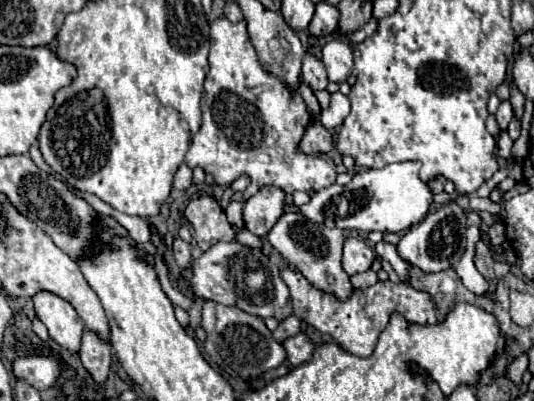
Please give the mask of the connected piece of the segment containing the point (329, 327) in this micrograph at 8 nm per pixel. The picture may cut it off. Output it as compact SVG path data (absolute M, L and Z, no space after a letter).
M285 266L281 270L281 278L291 290L291 300L293 300L293 314L315 326L321 334L329 334L333 342L337 342L345 352L355 354L355 356L371 356L377 344L379 334L385 330L389 324L389 318L393 312L399 312L407 322L411 324L437 324L437 304L429 292L415 290L407 284L393 284L391 280L377 282L375 286L369 286L365 290L355 290L353 296L345 302L333 298L333 294L321 292L313 288L307 278Z

